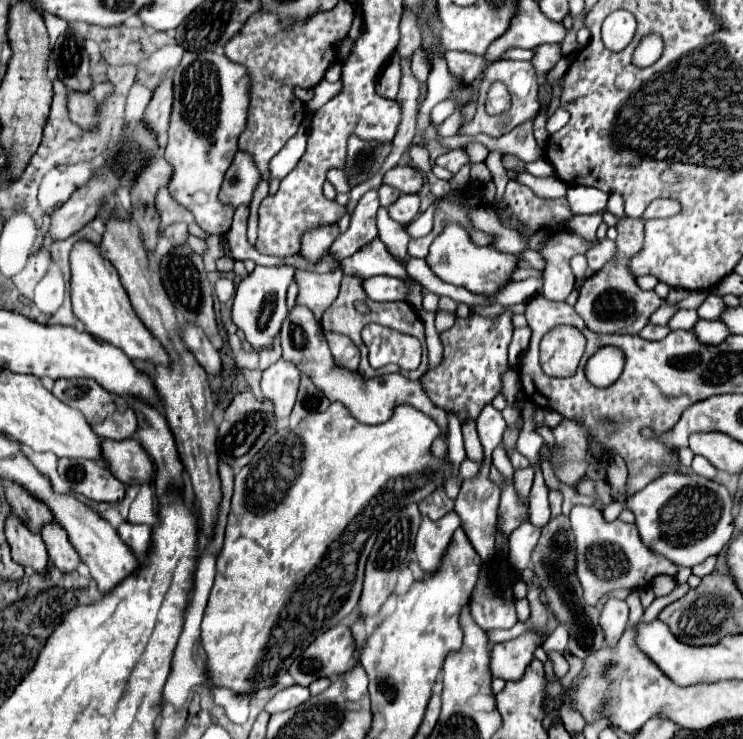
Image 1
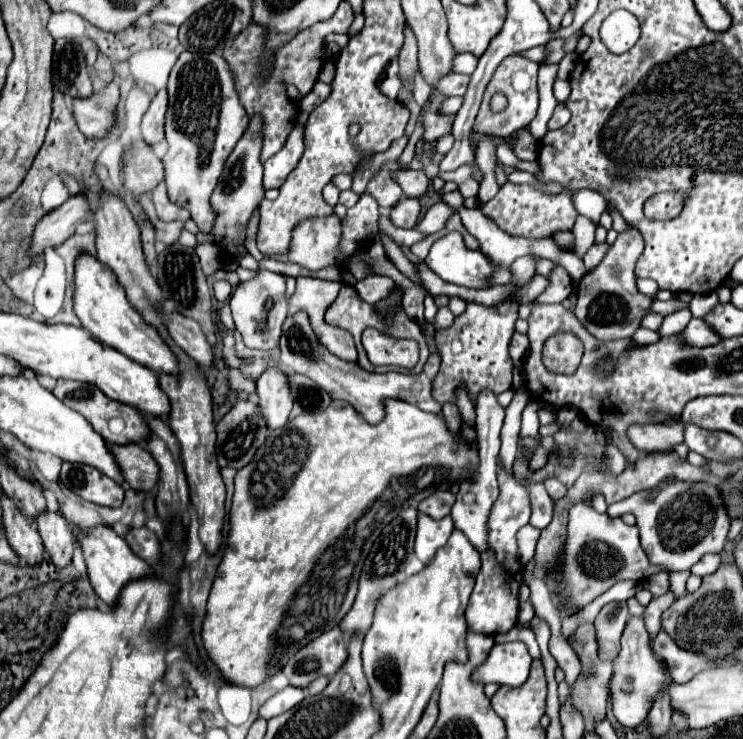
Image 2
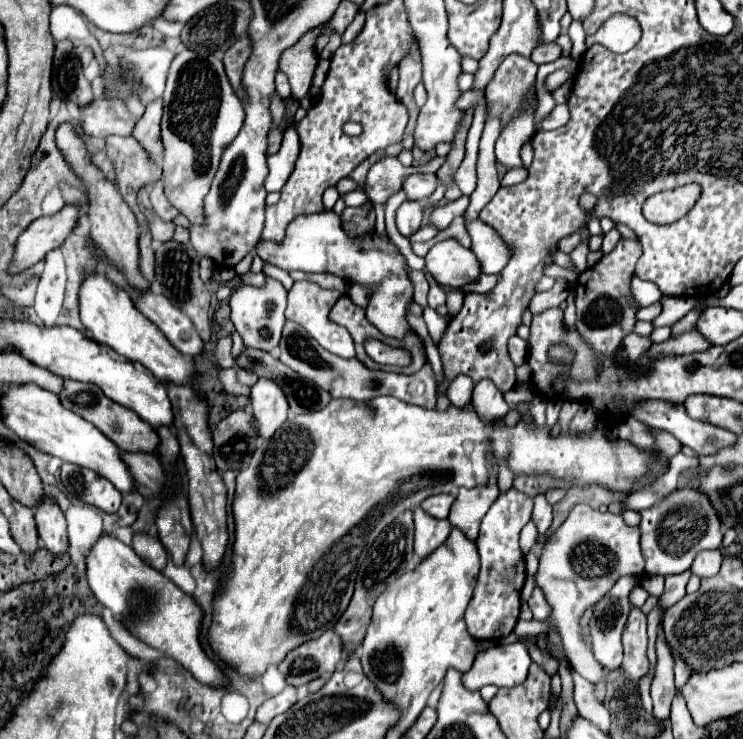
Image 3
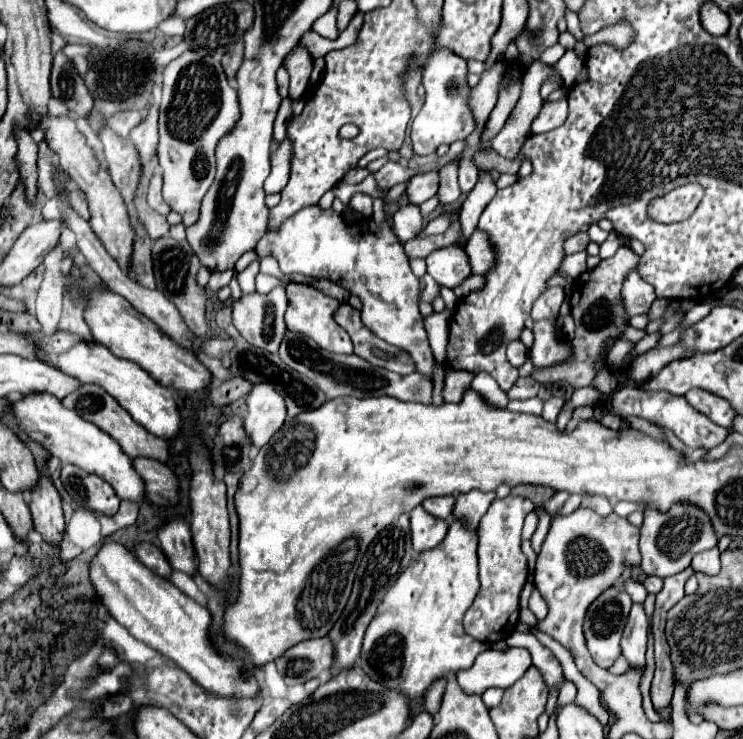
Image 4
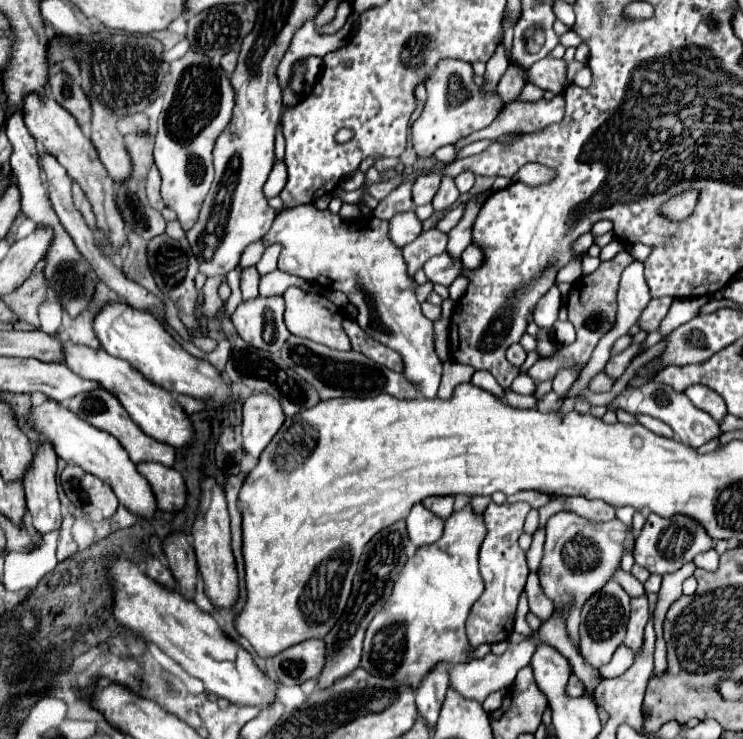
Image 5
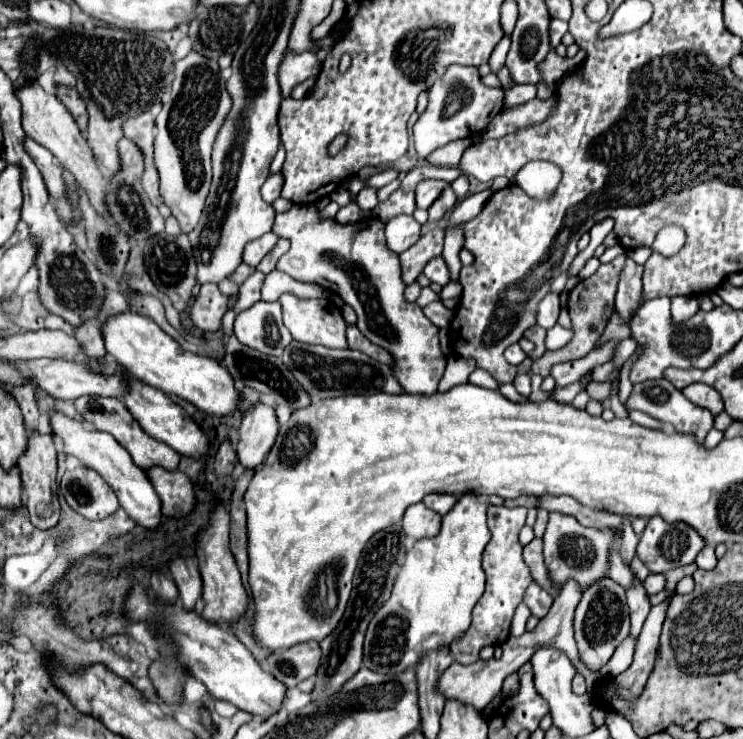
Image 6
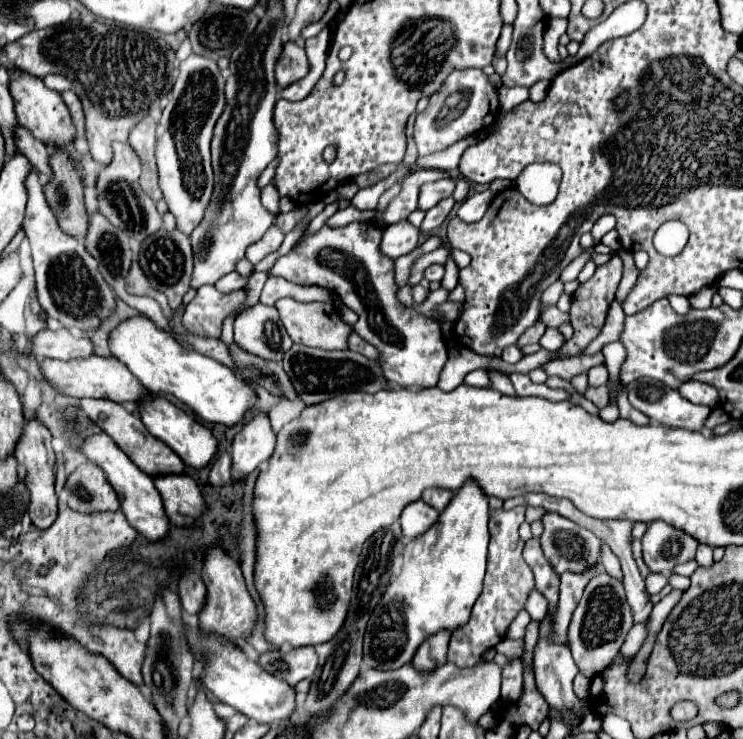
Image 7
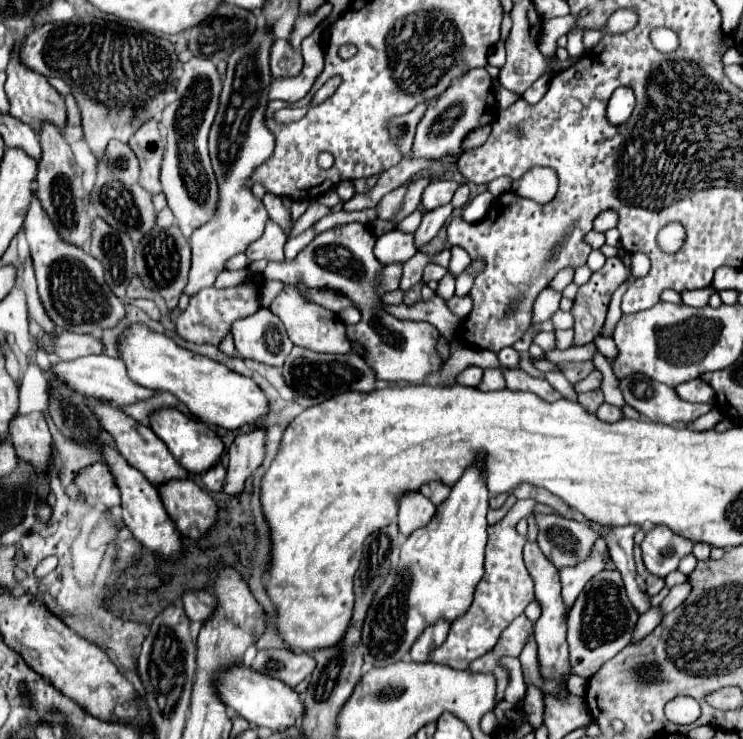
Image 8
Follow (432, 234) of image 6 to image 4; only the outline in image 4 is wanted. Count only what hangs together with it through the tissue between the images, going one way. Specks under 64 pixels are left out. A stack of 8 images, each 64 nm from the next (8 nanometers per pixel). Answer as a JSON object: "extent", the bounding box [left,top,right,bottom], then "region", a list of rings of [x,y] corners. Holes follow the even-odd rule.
{"extent":[408,222,458,258],"region":[[[458,222],[450,226],[446,234],[436,236],[418,236],[408,242],[408,258],[426,258],[436,248],[444,248],[448,244],[454,244],[458,240]]]}

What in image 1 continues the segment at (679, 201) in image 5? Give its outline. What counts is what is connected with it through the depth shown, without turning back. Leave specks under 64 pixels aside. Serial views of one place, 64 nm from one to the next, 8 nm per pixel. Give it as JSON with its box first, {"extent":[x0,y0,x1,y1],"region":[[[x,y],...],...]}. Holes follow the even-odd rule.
{"extent":[644,198,682,220],"region":[[[660,198],[660,200],[656,200],[656,202],[652,202],[652,206],[645,210],[644,218],[646,220],[653,218],[664,218],[667,216],[674,216],[674,214],[678,214],[682,210],[682,206],[680,206],[680,202],[678,200],[670,200],[670,198]]]}

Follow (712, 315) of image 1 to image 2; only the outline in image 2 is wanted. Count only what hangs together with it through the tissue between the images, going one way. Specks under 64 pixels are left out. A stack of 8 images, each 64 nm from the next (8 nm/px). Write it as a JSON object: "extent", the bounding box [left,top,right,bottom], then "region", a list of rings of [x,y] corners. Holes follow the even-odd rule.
{"extent":[690,292,718,318],"region":[[[712,292],[712,294],[700,294],[700,296],[694,296],[694,298],[692,298],[692,302],[690,302],[690,312],[692,312],[694,318],[702,318],[702,316],[706,316],[716,304],[718,304],[716,292]]]}

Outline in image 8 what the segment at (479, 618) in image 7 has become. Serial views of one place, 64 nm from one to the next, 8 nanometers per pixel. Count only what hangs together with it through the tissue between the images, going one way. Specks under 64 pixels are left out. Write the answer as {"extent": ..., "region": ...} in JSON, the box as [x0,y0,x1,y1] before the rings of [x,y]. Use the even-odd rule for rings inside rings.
{"extent":[428,500,536,670],"region":[[[516,500],[516,504],[498,524],[488,526],[484,576],[474,590],[474,602],[468,608],[466,616],[458,616],[452,622],[444,644],[440,648],[434,648],[432,656],[428,656],[430,662],[444,664],[454,670],[466,670],[472,660],[484,656],[496,646],[504,628],[514,618],[518,618],[524,612],[524,608],[534,600],[534,584],[522,562],[522,548],[526,544],[526,538],[520,536],[514,528],[520,518],[530,516],[534,506],[536,506],[534,500]]]}

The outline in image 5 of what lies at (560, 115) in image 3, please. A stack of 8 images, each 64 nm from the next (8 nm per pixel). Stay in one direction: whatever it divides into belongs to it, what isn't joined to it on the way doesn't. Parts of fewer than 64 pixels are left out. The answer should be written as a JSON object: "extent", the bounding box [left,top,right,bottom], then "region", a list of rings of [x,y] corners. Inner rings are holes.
{"extent":[456,96,564,149],"region":[[[554,96],[552,100],[534,100],[534,102],[512,102],[502,108],[496,120],[474,134],[460,139],[456,146],[458,149],[482,138],[498,140],[504,134],[518,134],[518,132],[536,132],[546,128],[548,124],[560,120],[564,116],[564,98]]]}

